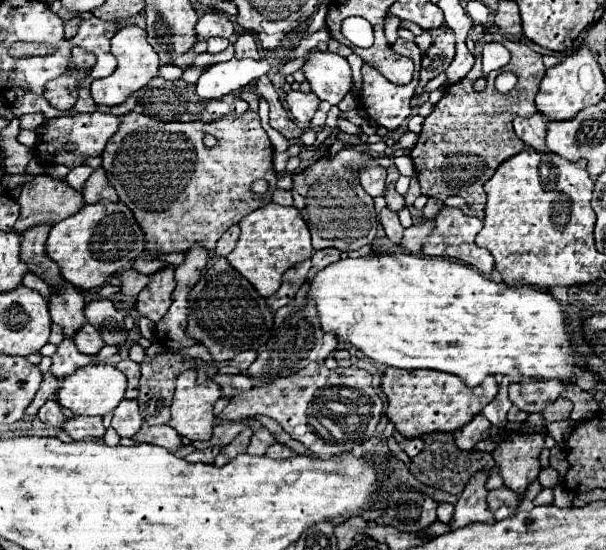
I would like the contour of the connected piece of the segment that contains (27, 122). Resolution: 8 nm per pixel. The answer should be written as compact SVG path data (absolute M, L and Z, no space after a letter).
M33 113L33 115L23 115L23 117L19 117L19 121L21 121L21 129L31 129L31 131L35 131L35 129L45 121L45 117L41 117L41 113Z

